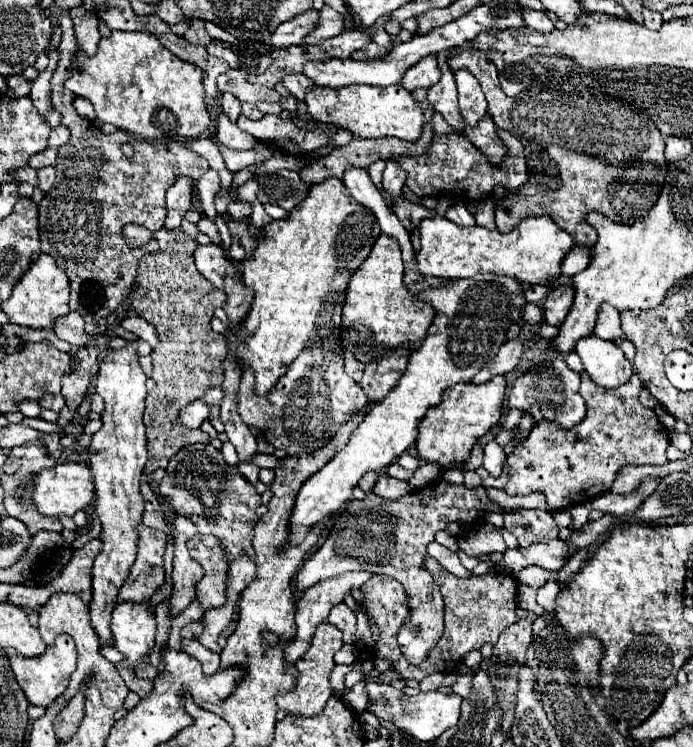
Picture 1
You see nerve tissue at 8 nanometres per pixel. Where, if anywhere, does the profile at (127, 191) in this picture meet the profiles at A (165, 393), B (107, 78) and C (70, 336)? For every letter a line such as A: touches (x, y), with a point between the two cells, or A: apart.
A: touches (138, 265)
B: touches (148, 140)
C: touches (83, 320)

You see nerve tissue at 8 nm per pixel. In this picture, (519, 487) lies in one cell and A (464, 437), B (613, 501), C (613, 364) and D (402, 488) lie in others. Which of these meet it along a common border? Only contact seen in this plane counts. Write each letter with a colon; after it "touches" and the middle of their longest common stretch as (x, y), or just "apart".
A: apart
B: touches (600, 494)
C: touches (606, 386)
D: apart

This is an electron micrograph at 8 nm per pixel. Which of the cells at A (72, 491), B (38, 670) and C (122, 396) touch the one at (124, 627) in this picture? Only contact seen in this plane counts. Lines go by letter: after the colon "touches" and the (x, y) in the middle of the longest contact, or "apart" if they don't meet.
A: apart
B: apart
C: touches (110, 622)

